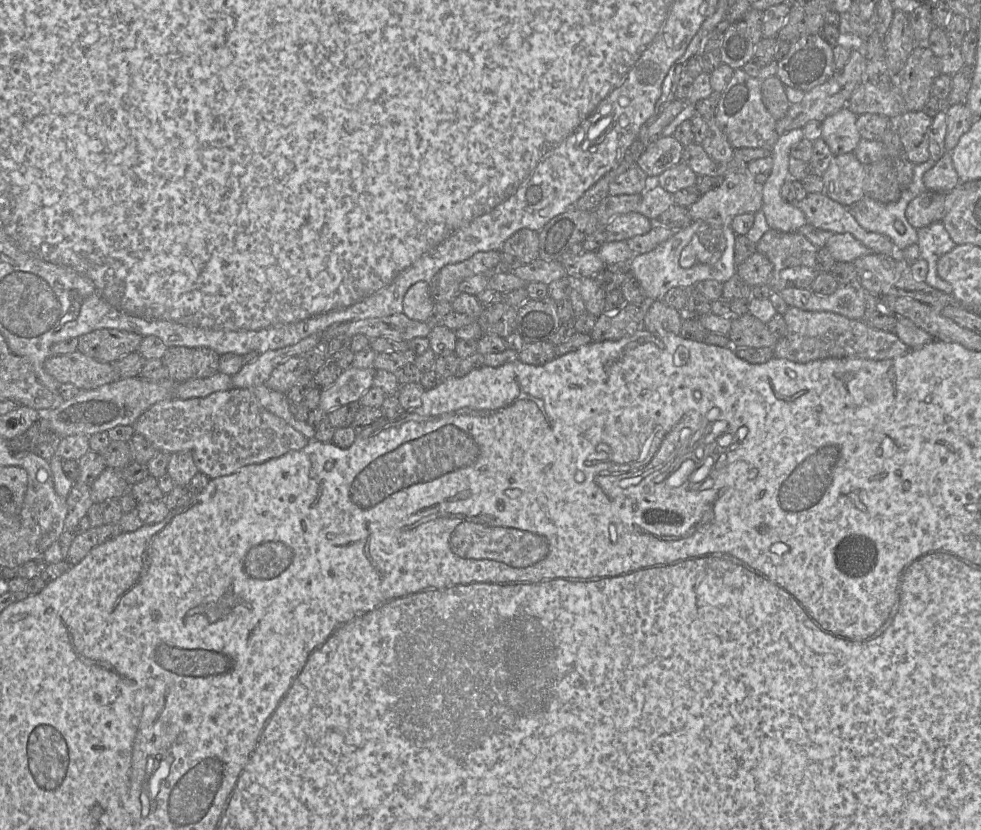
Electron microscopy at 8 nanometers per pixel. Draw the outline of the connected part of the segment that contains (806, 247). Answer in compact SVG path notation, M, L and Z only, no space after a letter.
M770 228L757 243L756 251L764 254L773 266L773 277L770 281L772 291L809 288L819 273L816 264L818 248L798 232L781 232Z

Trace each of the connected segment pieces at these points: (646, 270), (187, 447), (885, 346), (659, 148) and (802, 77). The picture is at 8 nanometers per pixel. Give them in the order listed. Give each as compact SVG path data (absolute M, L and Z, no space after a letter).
M719 219L691 221L653 251L634 255L629 262L630 274L640 282L647 303L660 299L672 288L691 289L704 280L716 280L724 284L736 274L736 236L731 225Z
M230 388L201 398L164 400L145 410L132 426L135 433L144 436L159 452L190 451L199 472L211 480L232 475L250 465L278 459L289 452L303 449L310 442L286 421L266 410L252 389L248 388Z
M789 307L783 315L787 333L774 347L774 356L795 363L824 359L860 358L884 361L905 355L910 348L891 332L874 329L862 320L849 319L833 312L812 312Z
M662 135L641 154L637 165L650 177L658 178L682 162L684 146L673 135Z
M821 34L791 42L787 54L776 67L776 75L786 87L803 92L825 83L834 72L833 47Z

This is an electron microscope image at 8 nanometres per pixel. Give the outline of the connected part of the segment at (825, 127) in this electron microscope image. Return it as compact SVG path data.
M845 106L822 121L821 137L834 156L852 153L861 140L861 136L856 127L856 120L857 115Z

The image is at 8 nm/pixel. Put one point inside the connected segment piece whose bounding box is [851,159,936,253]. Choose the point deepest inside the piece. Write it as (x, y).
(889, 219)

